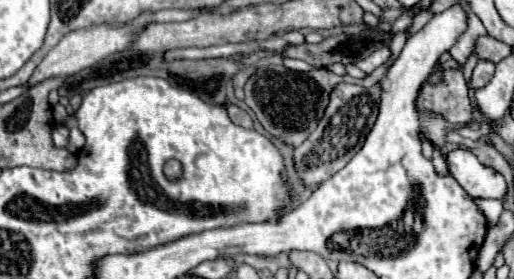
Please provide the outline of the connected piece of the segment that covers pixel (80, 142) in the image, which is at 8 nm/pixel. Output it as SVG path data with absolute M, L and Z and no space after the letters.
M72 121L72 129L70 129L70 143L68 143L68 151L70 153L78 153L82 147L84 147L84 143L86 143L86 137L82 135L82 131L76 127L76 123Z

